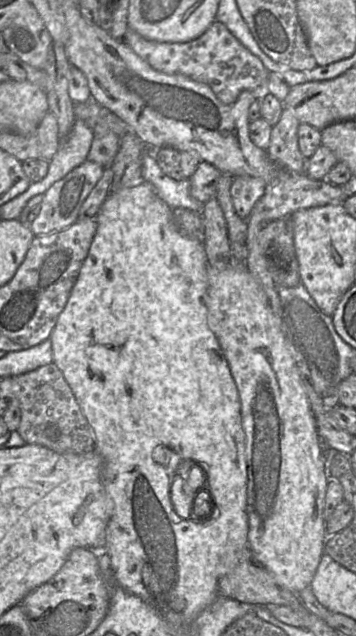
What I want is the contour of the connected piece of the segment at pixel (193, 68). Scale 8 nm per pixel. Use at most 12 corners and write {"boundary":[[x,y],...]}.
{"boundary":[[218,20],[188,42],[122,40],[154,69],[224,104],[263,93],[262,61]]}

